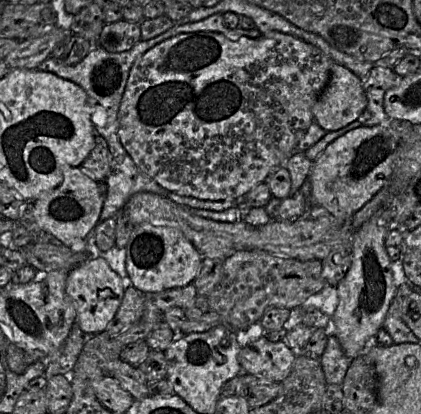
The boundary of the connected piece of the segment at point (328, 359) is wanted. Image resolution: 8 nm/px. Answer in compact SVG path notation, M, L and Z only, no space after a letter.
M330 320L329 325L324 331L328 338L326 347L320 358L320 363L325 380L327 384L341 386L352 360L346 356L337 337L331 335L333 334L332 320Z

